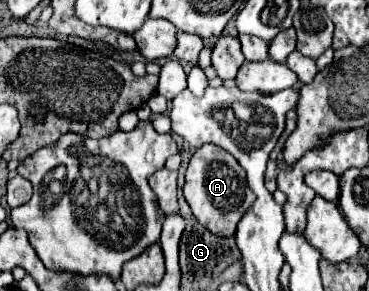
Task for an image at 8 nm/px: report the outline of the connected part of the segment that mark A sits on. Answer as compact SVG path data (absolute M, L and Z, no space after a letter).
M204 144L194 152L188 164L184 198L190 204L196 220L216 236L234 236L242 214L256 200L246 184L246 172L242 170L242 166L232 154L214 144Z

